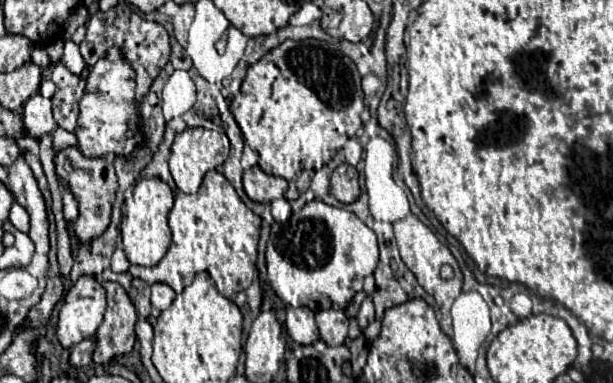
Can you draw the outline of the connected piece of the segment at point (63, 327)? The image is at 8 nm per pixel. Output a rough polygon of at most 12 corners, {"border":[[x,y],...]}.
{"border":[[92,275],[64,295],[62,347],[92,337],[104,319],[104,285]]}

